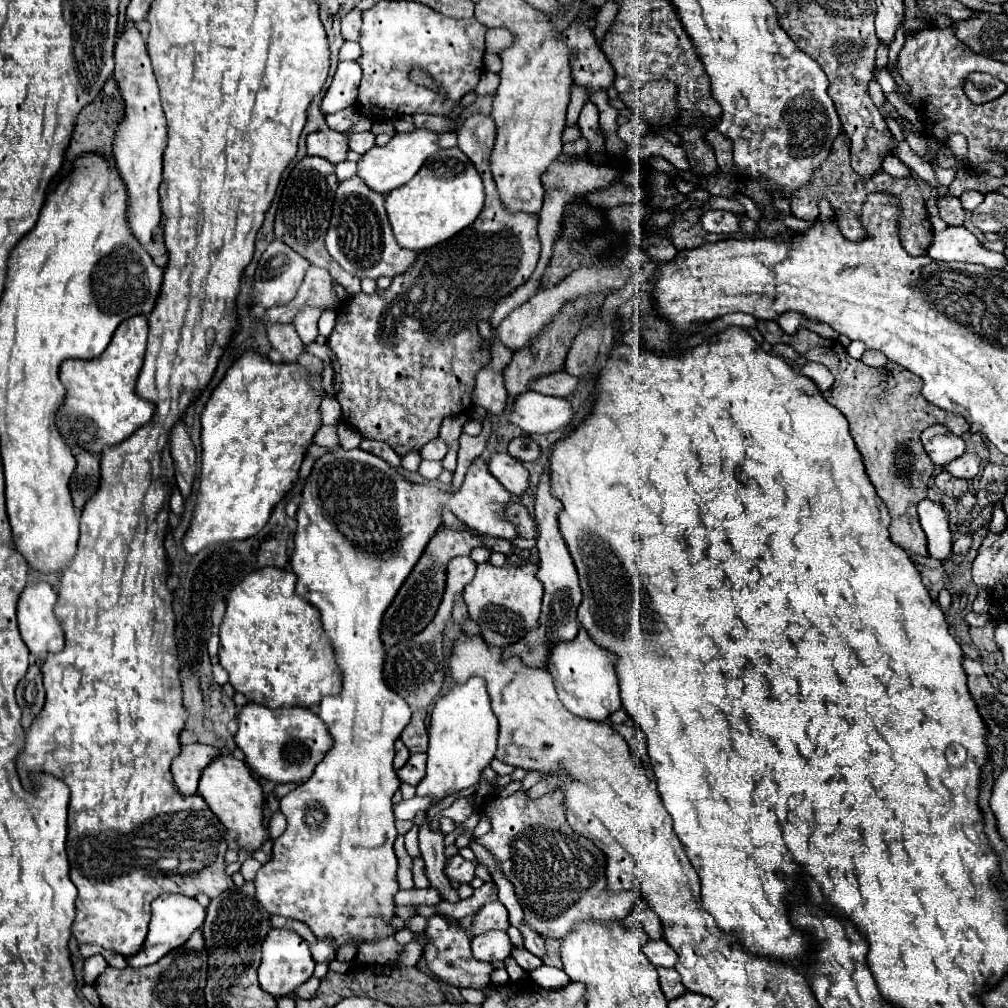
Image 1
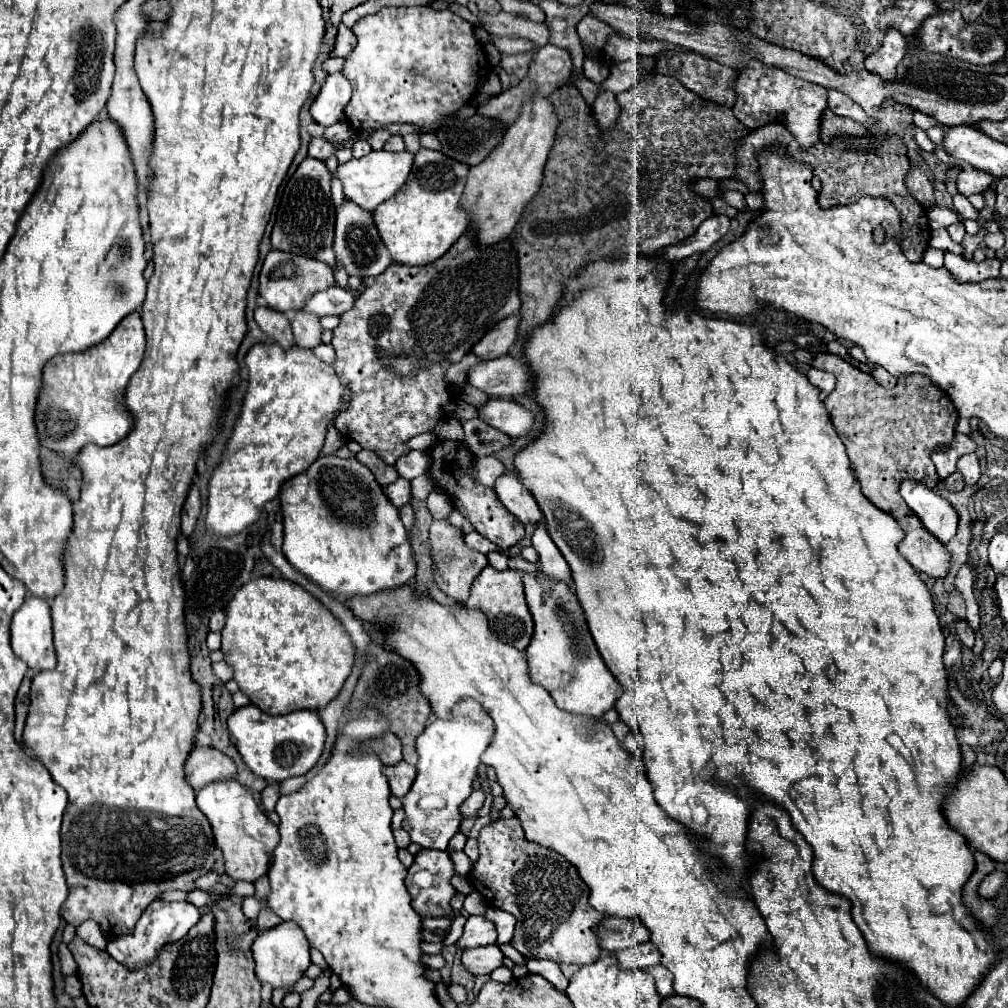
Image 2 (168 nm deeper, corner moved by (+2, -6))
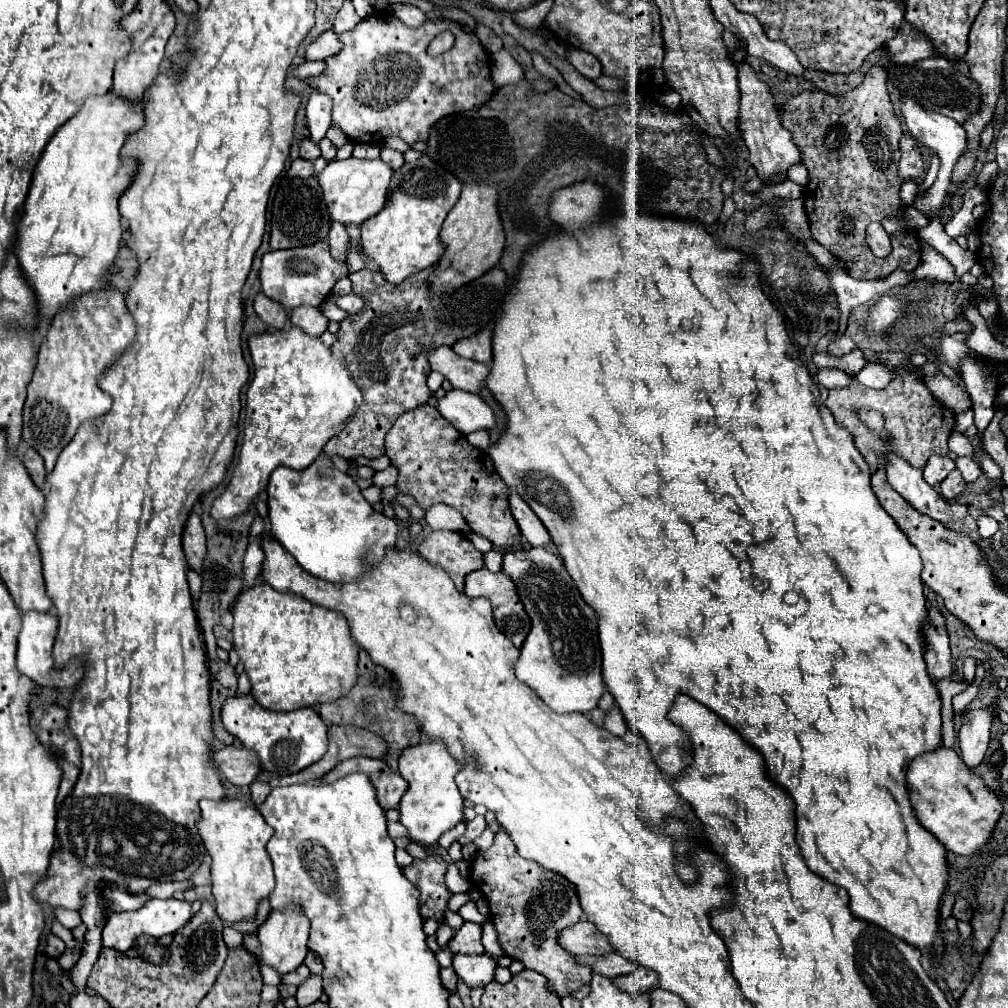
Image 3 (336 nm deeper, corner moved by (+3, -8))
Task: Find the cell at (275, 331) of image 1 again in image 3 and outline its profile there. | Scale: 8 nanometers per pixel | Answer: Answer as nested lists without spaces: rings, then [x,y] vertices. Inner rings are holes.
[[[258,294],[256,300],[254,300],[254,310],[260,316],[260,320],[266,322],[268,326],[272,326],[276,330],[284,330],[286,328],[286,320],[288,320],[286,310],[280,304],[276,304],[274,300],[270,300],[268,296]]]

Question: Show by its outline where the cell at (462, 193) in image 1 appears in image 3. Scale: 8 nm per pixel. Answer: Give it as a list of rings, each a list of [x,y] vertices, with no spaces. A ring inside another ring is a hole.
[[[422,154],[416,162],[408,162],[394,172],[386,206],[382,208],[382,212],[378,212],[362,224],[360,236],[364,254],[380,266],[380,272],[384,274],[384,278],[388,278],[388,282],[400,284],[404,278],[434,266],[442,258],[442,222],[460,198],[460,192],[462,182],[456,176],[452,176],[452,172],[440,168],[426,154]]]

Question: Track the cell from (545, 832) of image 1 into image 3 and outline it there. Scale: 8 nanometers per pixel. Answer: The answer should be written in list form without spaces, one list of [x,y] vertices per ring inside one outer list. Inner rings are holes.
[[[504,828],[496,832],[494,844],[478,852],[472,860],[470,884],[488,900],[490,920],[496,926],[498,942],[502,944],[506,956],[544,974],[548,978],[548,986],[556,990],[558,996],[572,994],[582,984],[590,982],[592,968],[578,964],[576,956],[564,950],[558,942],[560,932],[574,926],[582,918],[574,884],[570,884],[564,876],[542,868],[538,862],[522,858]]]

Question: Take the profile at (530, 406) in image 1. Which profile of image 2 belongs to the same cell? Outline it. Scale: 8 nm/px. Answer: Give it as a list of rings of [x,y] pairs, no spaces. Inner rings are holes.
[[[491,398],[477,408],[477,416],[507,436],[525,436],[533,426],[533,414],[511,400]]]

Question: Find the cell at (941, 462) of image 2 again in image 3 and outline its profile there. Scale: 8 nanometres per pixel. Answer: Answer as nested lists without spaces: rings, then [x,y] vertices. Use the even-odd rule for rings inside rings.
[[[932,456],[924,468],[924,480],[930,486],[938,486],[952,470],[954,470],[954,460],[946,458],[946,456]]]

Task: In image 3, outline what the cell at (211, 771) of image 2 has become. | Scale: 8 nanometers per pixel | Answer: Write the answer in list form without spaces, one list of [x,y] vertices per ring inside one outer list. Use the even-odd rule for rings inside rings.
[[[226,746],[222,750],[214,750],[212,762],[216,764],[216,770],[234,786],[252,784],[256,774],[260,772],[260,764],[254,752],[248,752],[244,748]]]

